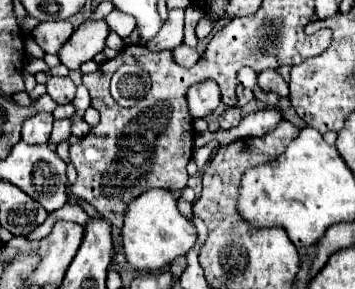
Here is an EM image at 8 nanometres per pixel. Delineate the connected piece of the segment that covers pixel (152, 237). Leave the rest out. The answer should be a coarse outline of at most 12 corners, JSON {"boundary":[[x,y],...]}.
{"boundary":[[148,190],[124,218],[132,268],[168,266],[196,228],[168,190]]}

